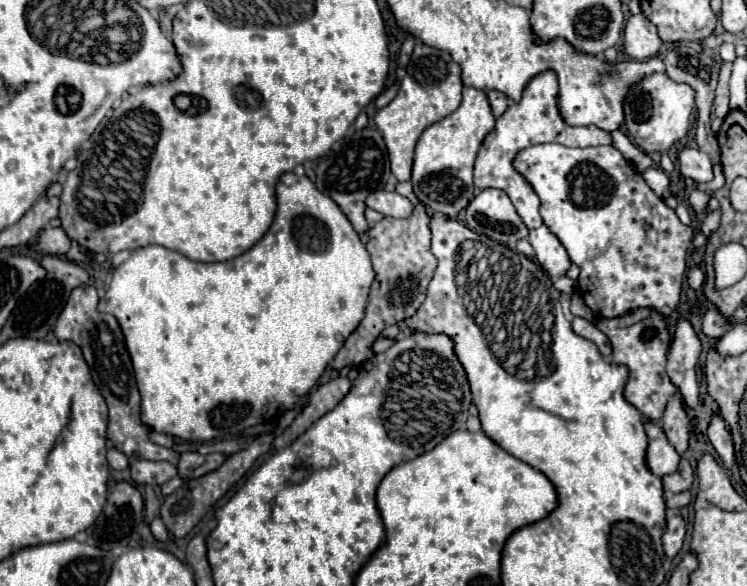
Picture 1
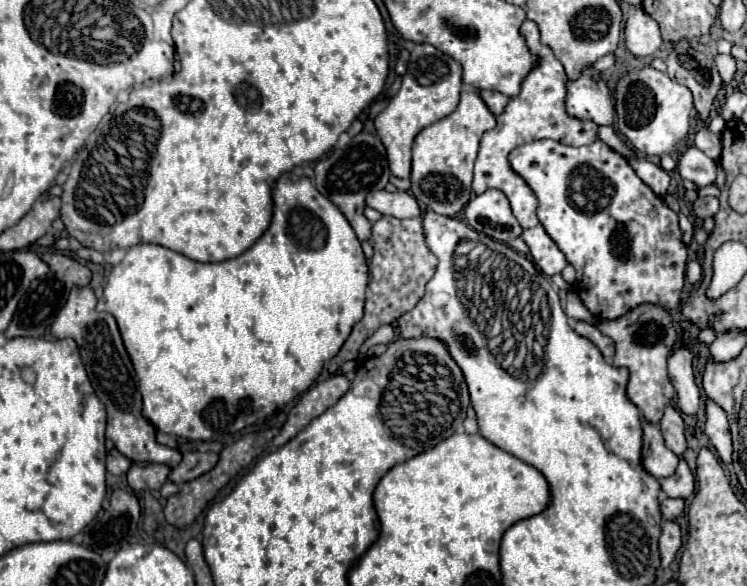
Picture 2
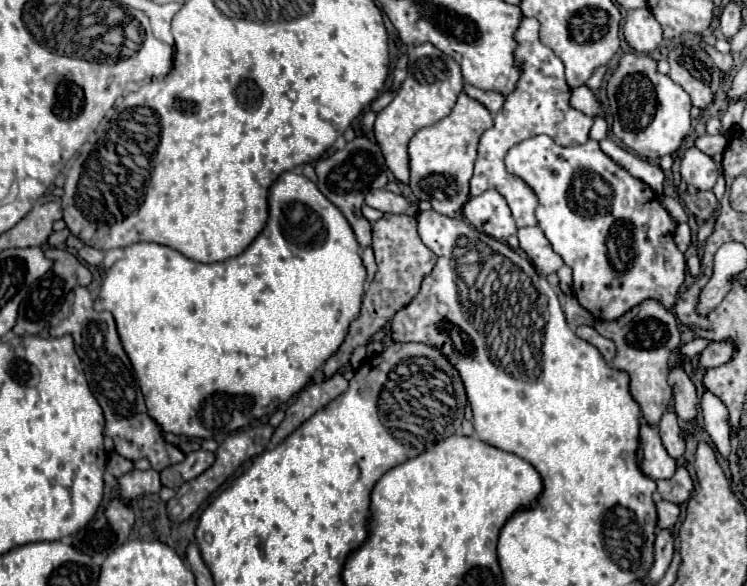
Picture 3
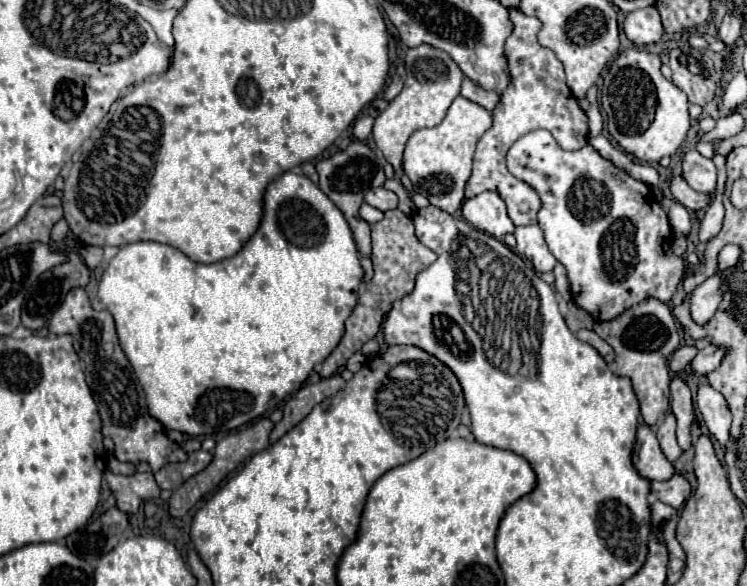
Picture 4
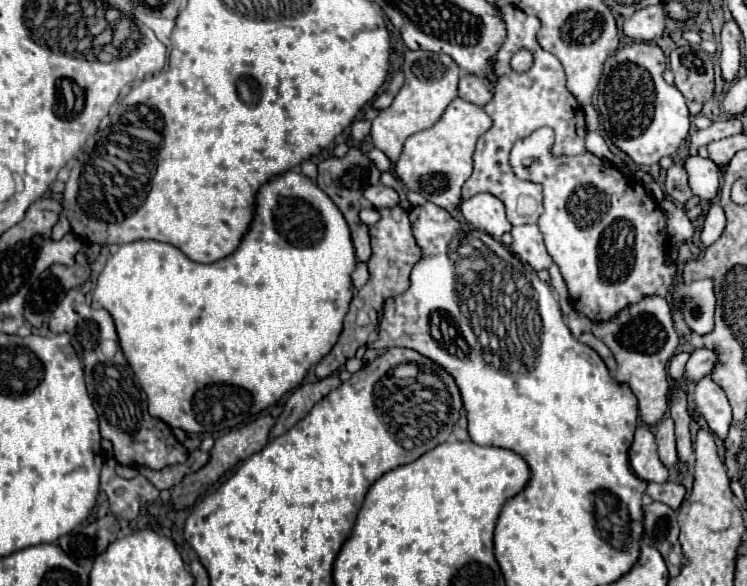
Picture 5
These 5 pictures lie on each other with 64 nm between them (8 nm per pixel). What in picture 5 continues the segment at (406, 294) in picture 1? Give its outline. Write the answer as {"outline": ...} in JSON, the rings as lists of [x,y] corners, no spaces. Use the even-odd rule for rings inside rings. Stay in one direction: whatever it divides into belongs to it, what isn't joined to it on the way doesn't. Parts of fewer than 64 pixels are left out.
{"outline":[[[394,206],[394,208],[380,208],[380,220],[370,226],[370,244],[372,244],[372,256],[368,260],[368,272],[370,278],[368,282],[354,294],[350,302],[350,310],[344,318],[344,330],[336,342],[336,346],[326,354],[318,364],[316,364],[316,376],[326,378],[332,372],[338,372],[348,358],[356,354],[360,346],[368,342],[372,332],[378,326],[378,310],[384,306],[386,298],[402,294],[410,286],[410,270],[418,262],[422,250],[416,246],[412,230],[410,230],[410,220],[404,208]]]}

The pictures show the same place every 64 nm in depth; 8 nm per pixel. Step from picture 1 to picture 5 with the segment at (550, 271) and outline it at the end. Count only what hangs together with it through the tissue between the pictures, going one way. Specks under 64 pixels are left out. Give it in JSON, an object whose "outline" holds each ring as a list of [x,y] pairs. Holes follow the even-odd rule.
{"outline":[[[536,224],[512,226],[510,248],[522,262],[528,262],[534,270],[548,270],[552,264],[552,258],[542,242],[542,232]]]}

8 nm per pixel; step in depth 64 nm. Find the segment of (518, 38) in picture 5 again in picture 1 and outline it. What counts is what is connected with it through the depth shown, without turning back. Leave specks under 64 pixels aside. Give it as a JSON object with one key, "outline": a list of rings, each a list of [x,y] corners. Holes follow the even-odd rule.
{"outline":[[[544,70],[536,74],[524,88],[520,102],[512,102],[508,110],[496,118],[496,128],[486,134],[482,140],[482,146],[476,156],[474,164],[474,186],[480,190],[486,188],[500,188],[504,190],[518,216],[528,228],[538,228],[542,226],[542,218],[538,214],[540,200],[532,186],[514,170],[512,160],[518,150],[534,146],[534,144],[544,144],[544,142],[558,142],[564,146],[600,146],[600,144],[610,144],[610,134],[600,130],[598,126],[568,126],[560,112],[558,112],[558,76],[554,70]]]}

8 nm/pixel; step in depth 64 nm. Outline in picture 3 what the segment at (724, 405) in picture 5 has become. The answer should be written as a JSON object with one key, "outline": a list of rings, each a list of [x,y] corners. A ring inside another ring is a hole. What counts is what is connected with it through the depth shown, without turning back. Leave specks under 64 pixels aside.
{"outline":[[[704,390],[700,406],[702,406],[702,414],[704,414],[706,432],[714,440],[720,454],[728,456],[730,454],[730,422],[728,422],[726,406],[710,390]]]}

